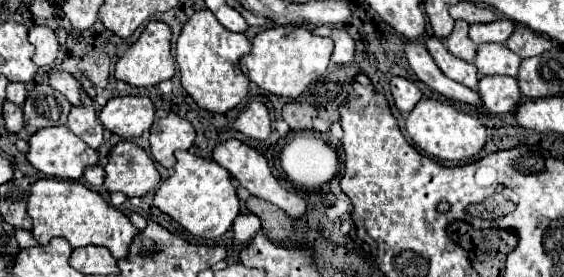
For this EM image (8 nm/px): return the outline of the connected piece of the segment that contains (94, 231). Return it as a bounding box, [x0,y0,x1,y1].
[27,179,139,259]

